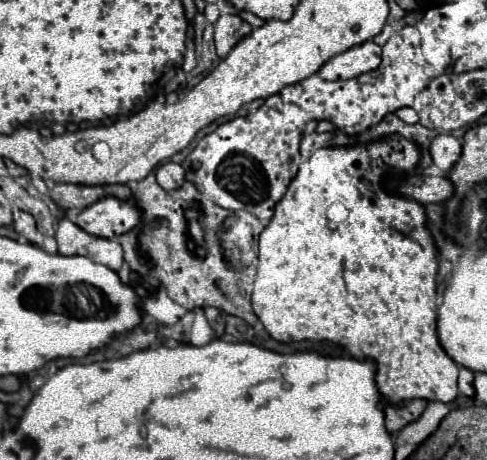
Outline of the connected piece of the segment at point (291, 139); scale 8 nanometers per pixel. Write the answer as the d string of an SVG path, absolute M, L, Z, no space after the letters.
M405 24L389 40L403 42L387 42L383 46L383 64L379 70L335 82L325 82L317 74L307 76L307 80L289 84L275 96L269 96L259 110L221 124L183 160L181 166L185 170L185 178L215 204L227 210L247 210L263 224L269 224L275 214L275 206L283 200L289 184L299 172L299 136L307 122L329 120L335 130L347 136L359 136L363 130L379 124L385 116L397 112L399 108L413 106L417 90L425 88L427 76L419 70L413 56L403 56L401 52L407 42L413 46L421 42L417 26Z

